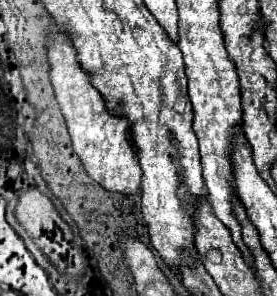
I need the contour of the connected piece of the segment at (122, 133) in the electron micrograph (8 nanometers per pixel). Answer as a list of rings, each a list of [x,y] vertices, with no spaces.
[[[53,32],[49,36],[49,76],[55,90],[55,98],[59,102],[61,114],[65,118],[73,150],[79,156],[85,172],[105,190],[119,192],[119,194],[135,194],[141,184],[141,168],[137,164],[135,150],[131,146],[129,136],[129,122],[113,116],[105,108],[105,100],[101,94],[91,86],[87,72],[77,64],[77,52],[63,32]]]

